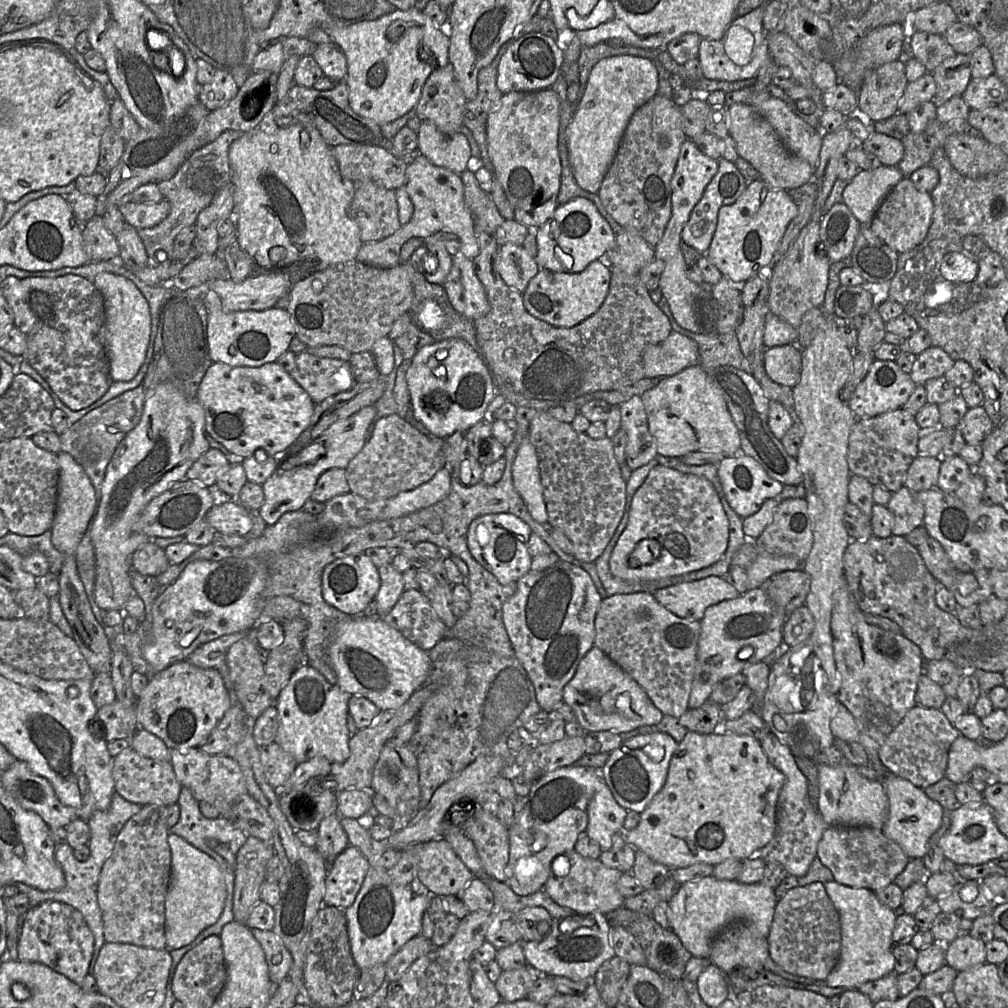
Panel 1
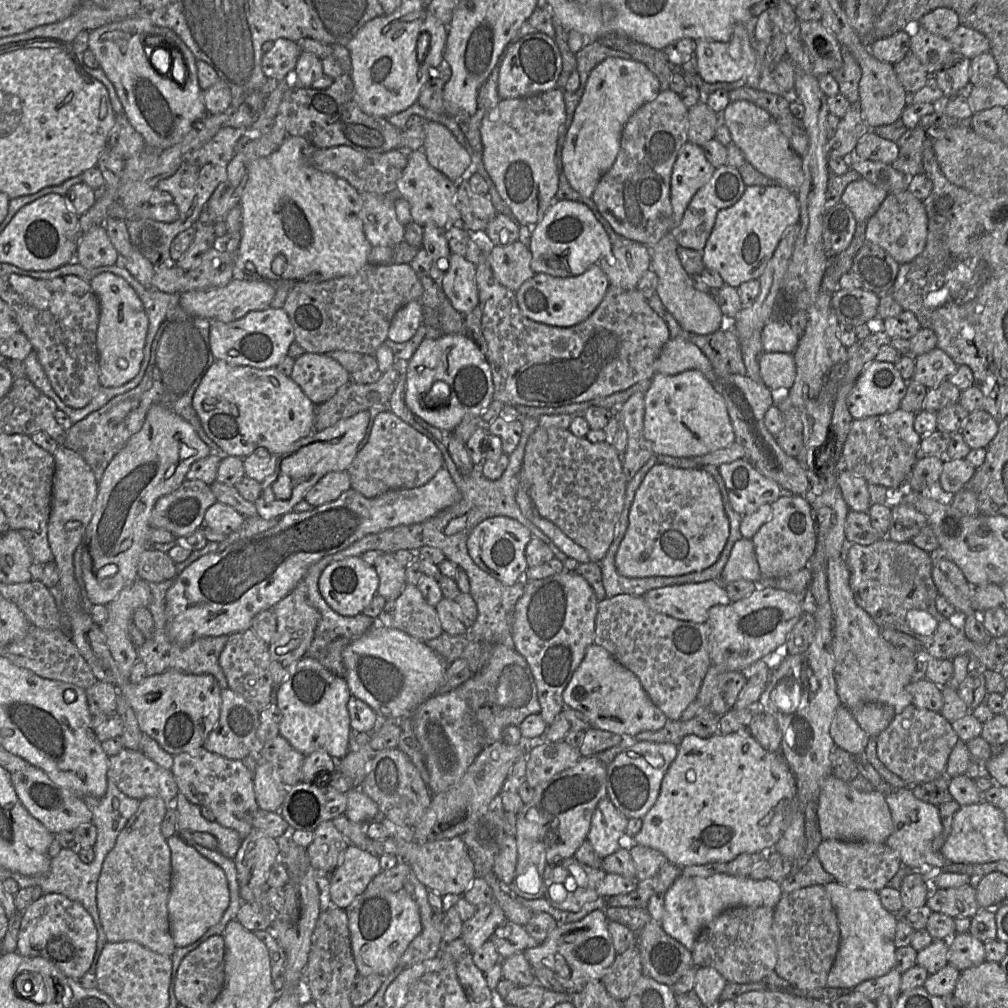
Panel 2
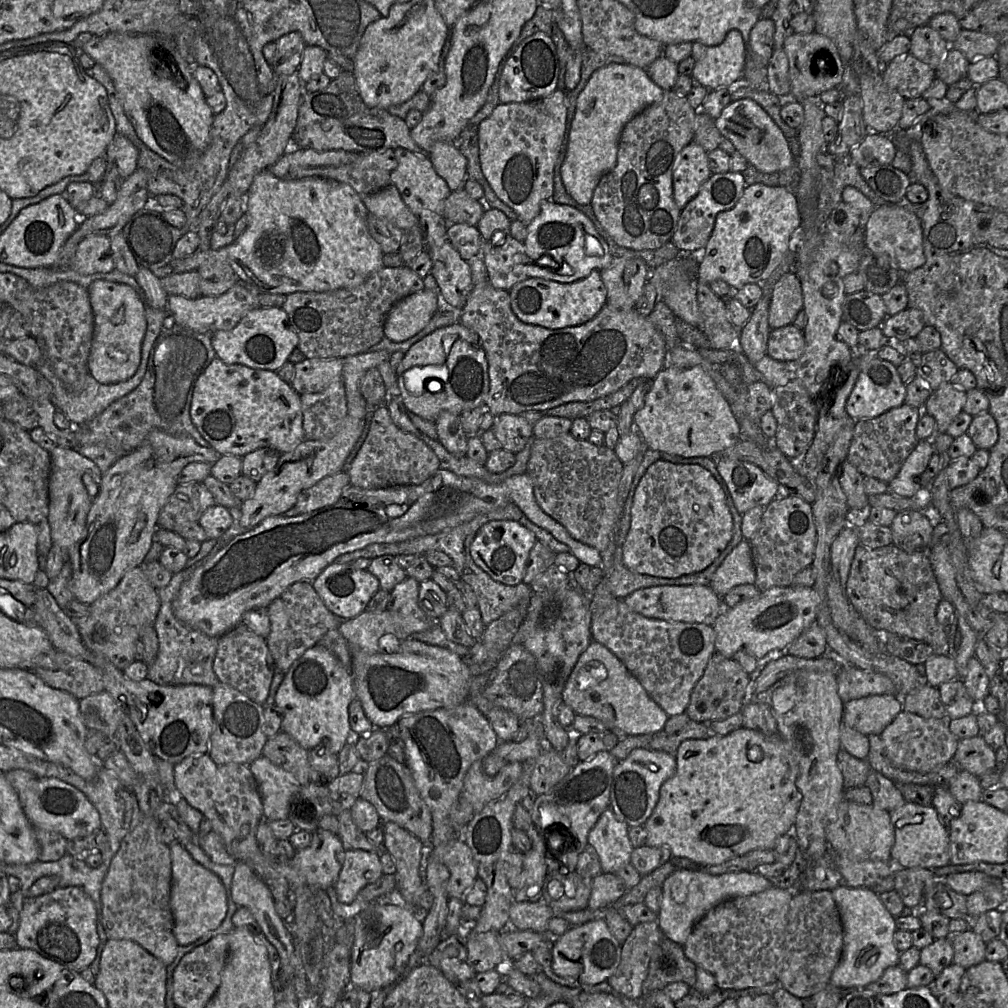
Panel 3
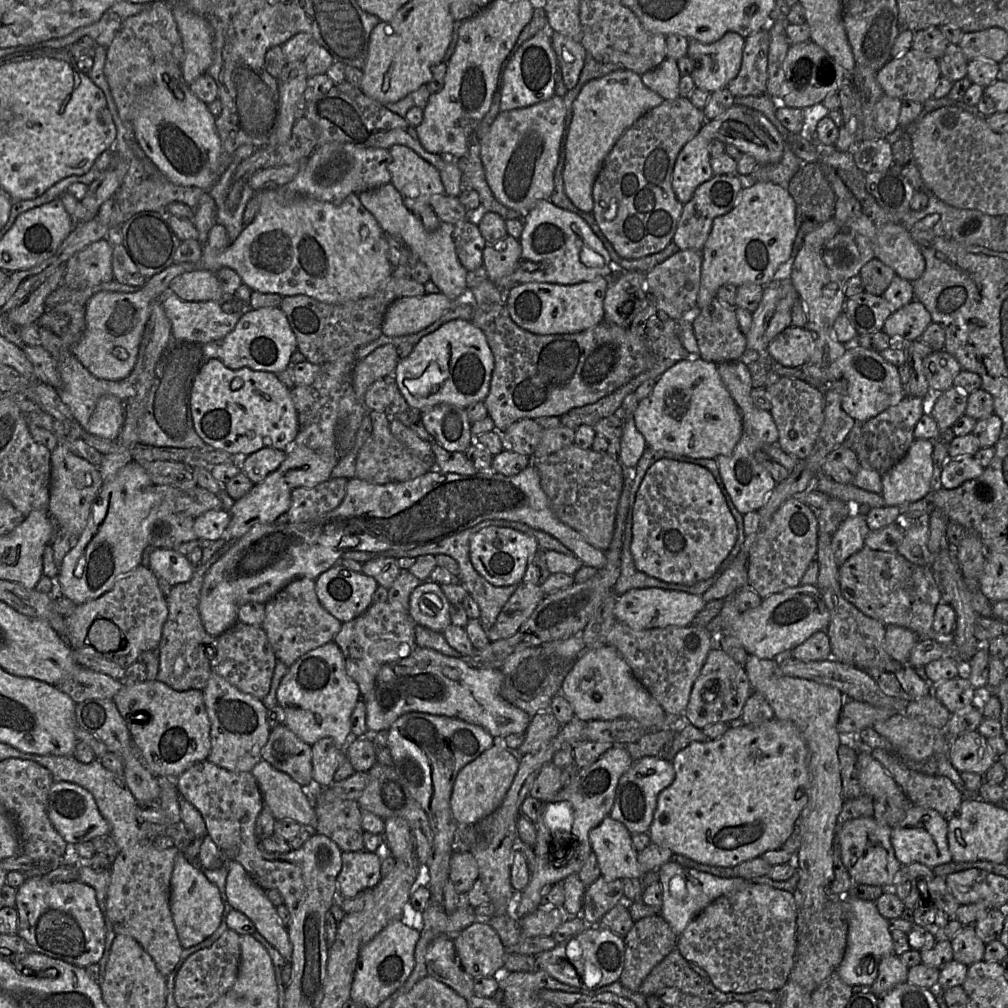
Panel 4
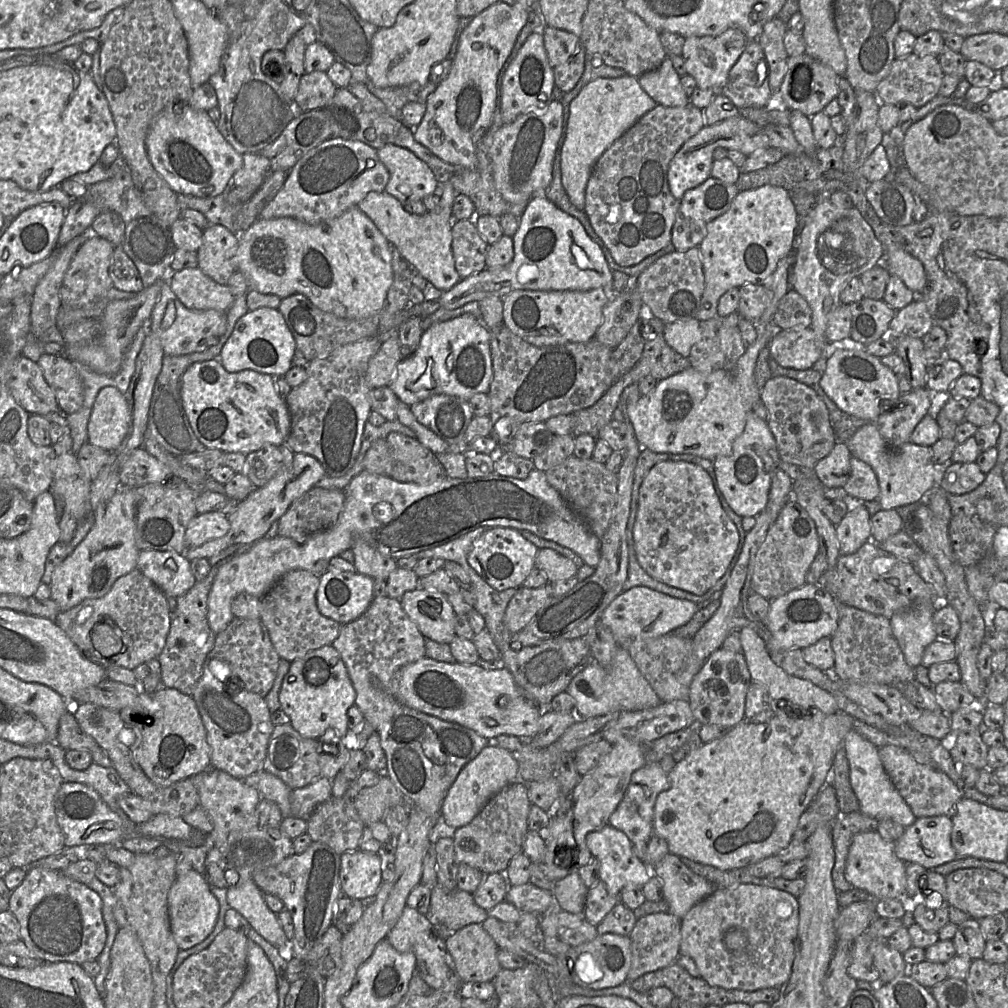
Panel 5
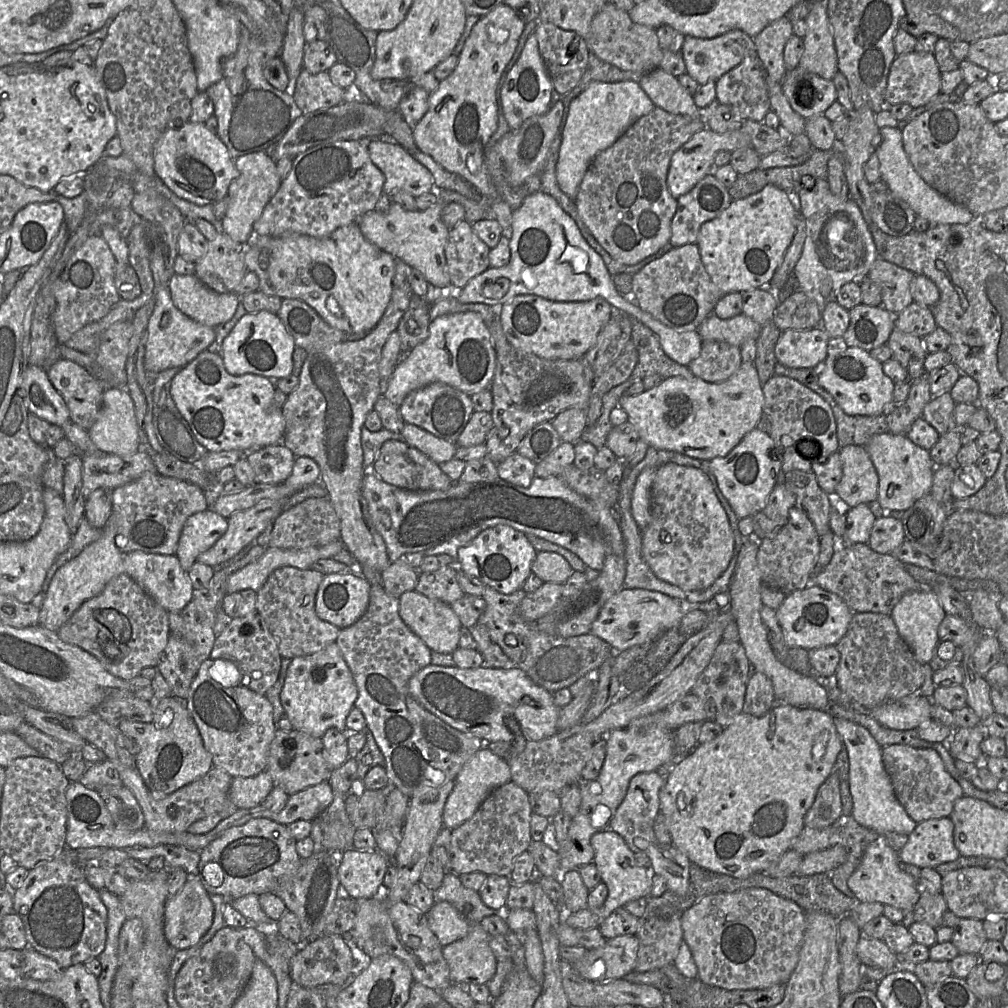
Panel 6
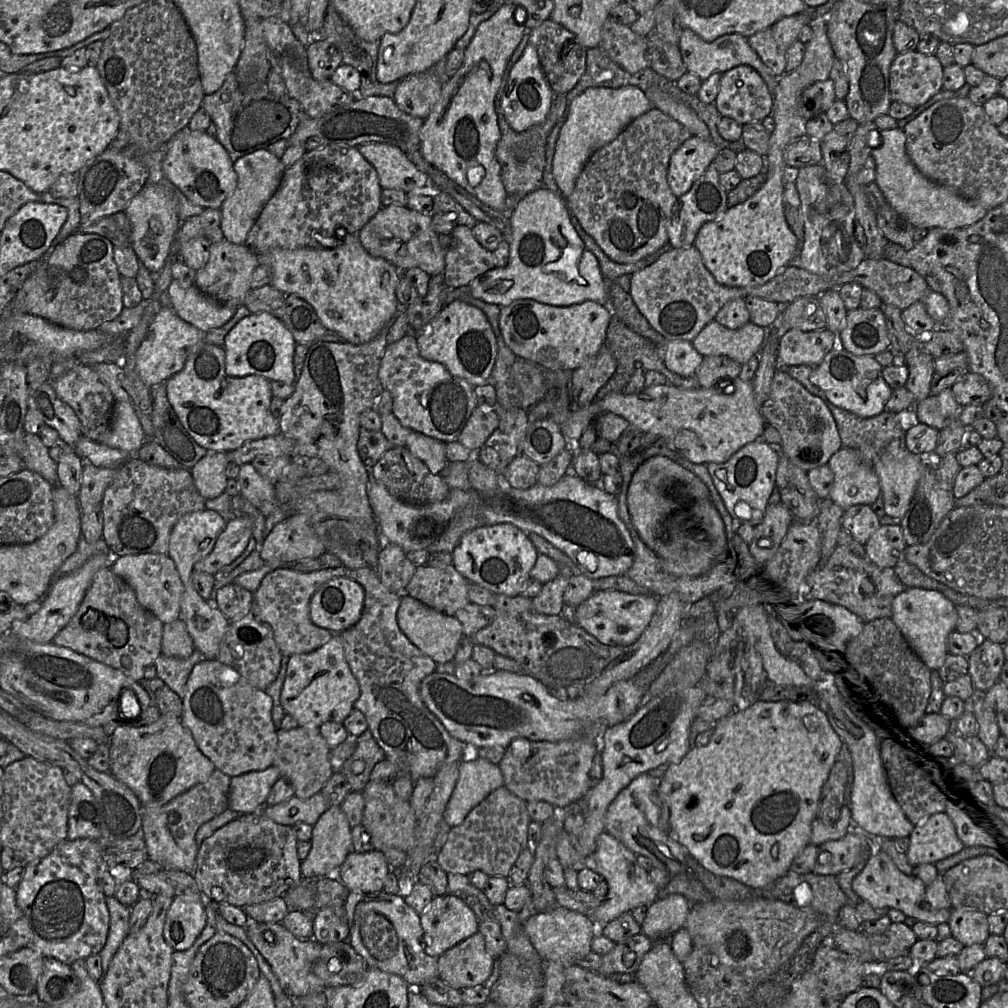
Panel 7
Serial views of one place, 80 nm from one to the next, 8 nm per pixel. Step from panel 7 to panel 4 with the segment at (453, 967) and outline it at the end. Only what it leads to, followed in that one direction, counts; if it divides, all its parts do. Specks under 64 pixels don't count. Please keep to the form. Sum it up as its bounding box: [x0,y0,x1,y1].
[452,920,506,978]

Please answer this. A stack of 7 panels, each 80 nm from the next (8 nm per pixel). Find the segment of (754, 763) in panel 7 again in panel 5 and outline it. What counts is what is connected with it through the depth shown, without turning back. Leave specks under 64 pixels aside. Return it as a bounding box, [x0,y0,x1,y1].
[653,709,854,870]

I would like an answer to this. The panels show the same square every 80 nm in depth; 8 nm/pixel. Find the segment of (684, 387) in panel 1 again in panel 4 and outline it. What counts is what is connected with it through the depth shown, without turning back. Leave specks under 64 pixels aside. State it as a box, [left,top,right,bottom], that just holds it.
[633,359,742,459]

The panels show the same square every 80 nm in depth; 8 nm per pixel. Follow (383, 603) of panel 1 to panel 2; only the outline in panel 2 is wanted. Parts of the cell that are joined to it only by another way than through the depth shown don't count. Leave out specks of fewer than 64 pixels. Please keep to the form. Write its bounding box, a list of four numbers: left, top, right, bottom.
[373,553,406,601]

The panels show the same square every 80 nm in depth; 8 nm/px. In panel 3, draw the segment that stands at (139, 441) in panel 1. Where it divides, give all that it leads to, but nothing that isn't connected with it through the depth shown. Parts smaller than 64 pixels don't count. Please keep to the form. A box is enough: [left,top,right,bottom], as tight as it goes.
[66,429,222,605]

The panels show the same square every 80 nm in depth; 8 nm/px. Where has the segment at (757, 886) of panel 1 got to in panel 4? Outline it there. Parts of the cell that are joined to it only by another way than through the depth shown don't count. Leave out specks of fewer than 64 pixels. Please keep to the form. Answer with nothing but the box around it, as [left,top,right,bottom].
[659,860,751,935]

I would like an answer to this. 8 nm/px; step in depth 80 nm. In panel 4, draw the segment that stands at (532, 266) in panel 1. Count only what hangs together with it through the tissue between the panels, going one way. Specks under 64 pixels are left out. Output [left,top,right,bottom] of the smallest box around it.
[483,236,522,283]

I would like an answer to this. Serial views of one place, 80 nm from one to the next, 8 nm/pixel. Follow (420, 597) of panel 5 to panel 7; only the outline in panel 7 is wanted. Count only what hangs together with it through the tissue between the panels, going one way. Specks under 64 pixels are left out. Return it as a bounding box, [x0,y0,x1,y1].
[397,594,465,663]

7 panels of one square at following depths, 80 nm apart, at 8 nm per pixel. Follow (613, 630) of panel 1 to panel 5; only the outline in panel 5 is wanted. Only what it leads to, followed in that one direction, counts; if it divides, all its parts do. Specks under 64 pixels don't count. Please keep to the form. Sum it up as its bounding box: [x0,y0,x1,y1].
[621,633,706,702]

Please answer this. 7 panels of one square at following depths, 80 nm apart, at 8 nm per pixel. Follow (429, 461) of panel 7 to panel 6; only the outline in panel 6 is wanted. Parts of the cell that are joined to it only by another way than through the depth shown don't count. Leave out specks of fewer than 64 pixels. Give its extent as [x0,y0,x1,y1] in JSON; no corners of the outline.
[402,422,457,464]

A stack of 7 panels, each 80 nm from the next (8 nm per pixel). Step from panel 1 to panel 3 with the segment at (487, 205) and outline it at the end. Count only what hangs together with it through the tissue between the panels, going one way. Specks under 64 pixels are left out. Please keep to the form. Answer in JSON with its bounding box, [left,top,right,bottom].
[442,188,484,226]

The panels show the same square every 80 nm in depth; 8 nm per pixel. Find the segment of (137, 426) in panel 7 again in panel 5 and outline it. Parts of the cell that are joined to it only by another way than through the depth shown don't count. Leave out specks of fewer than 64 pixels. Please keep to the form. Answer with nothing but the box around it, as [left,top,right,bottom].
[88,386,131,451]

